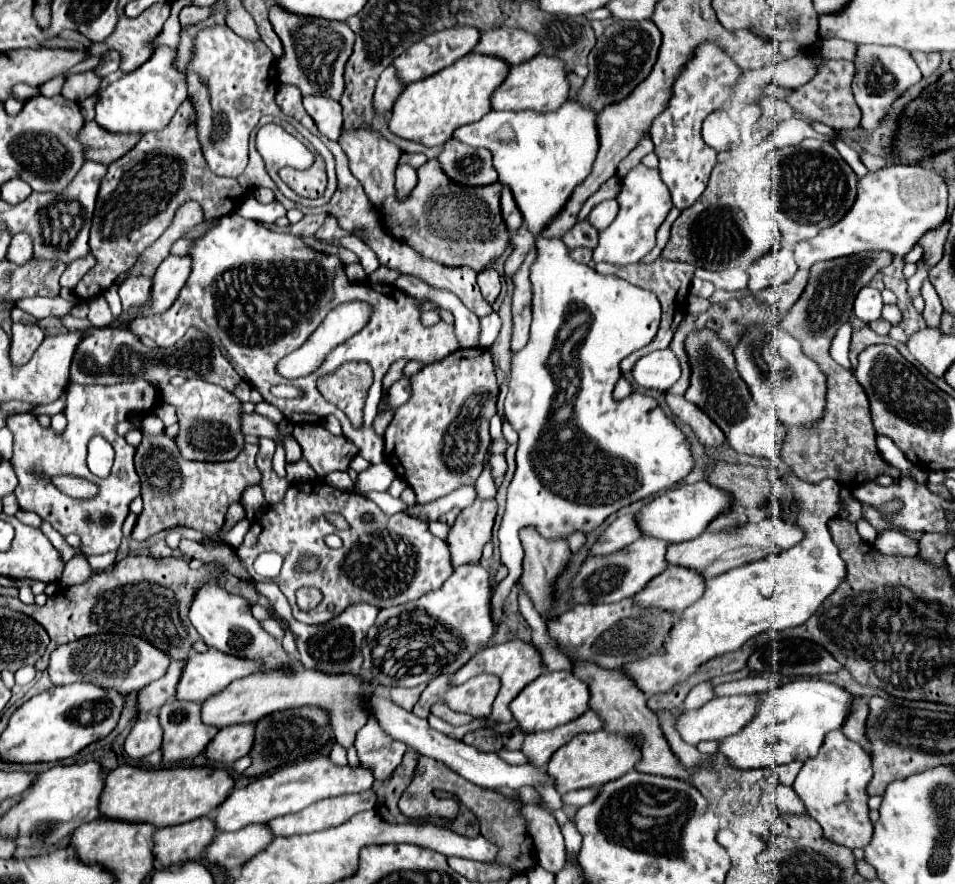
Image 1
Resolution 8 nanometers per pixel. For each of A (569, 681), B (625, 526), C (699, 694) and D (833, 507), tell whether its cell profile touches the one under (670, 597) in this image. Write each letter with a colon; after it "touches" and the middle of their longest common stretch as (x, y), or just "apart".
A: apart
B: apart
C: apart
D: touches (697, 599)

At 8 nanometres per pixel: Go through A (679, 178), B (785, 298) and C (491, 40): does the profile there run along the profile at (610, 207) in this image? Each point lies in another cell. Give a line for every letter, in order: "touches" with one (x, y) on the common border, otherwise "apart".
A: apart
B: apart
C: apart

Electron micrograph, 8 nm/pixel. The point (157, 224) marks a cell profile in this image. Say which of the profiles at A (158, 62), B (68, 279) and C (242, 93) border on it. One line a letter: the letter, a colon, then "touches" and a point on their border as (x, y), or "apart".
A: touches (168, 122)
B: touches (87, 271)
C: touches (199, 139)

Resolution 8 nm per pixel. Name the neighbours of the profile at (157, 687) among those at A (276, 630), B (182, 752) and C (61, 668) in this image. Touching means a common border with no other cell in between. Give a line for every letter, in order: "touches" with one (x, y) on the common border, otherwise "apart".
A: apart
B: touches (166, 702)
C: touches (158, 678)

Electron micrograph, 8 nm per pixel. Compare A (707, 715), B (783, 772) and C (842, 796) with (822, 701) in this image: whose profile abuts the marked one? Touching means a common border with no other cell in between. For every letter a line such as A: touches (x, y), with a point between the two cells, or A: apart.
A: touches (747, 723)
B: touches (787, 763)
C: touches (822, 744)

